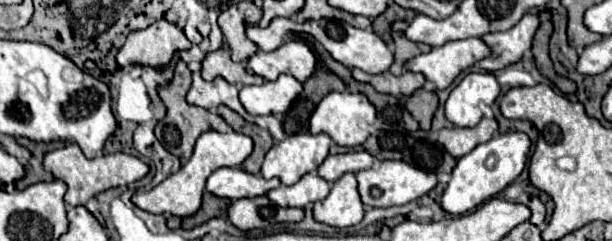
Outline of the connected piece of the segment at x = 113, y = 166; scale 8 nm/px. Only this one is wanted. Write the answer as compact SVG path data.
M69 143L61 149L55 149L55 151L47 153L45 159L43 159L43 167L45 167L45 171L53 173L55 179L61 179L61 181L67 183L69 189L65 193L65 201L69 205L85 205L91 197L99 195L101 191L135 183L135 181L143 179L149 171L149 167L141 159L137 159L133 155L127 155L127 153L111 153L111 155L87 159L75 143Z

